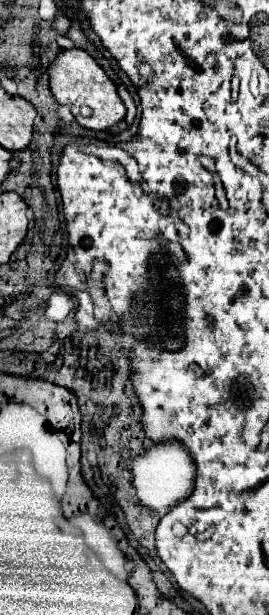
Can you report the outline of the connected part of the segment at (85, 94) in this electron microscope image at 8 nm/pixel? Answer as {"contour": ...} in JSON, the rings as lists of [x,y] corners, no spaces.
{"contour":[[[82,49],[62,51],[50,67],[50,91],[60,105],[68,105],[74,119],[92,131],[106,131],[124,119],[126,107],[116,91],[116,85],[104,69]]]}

